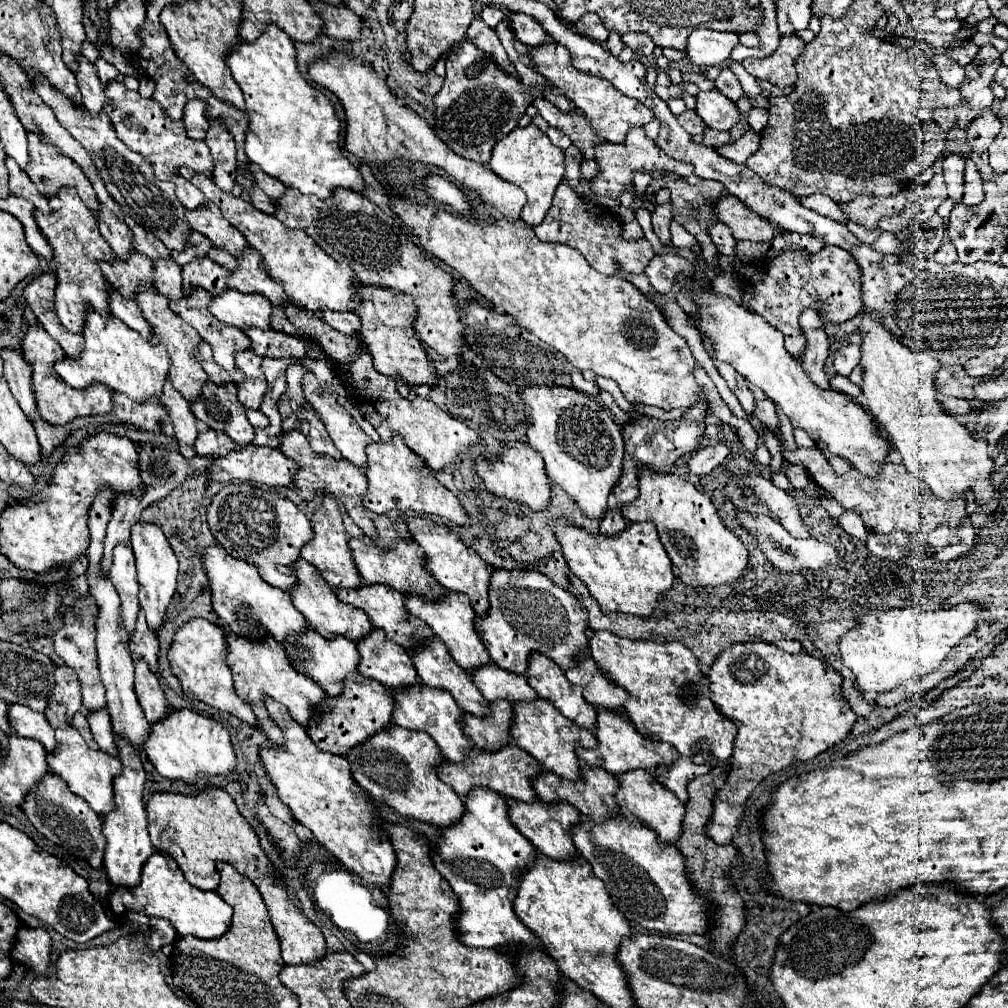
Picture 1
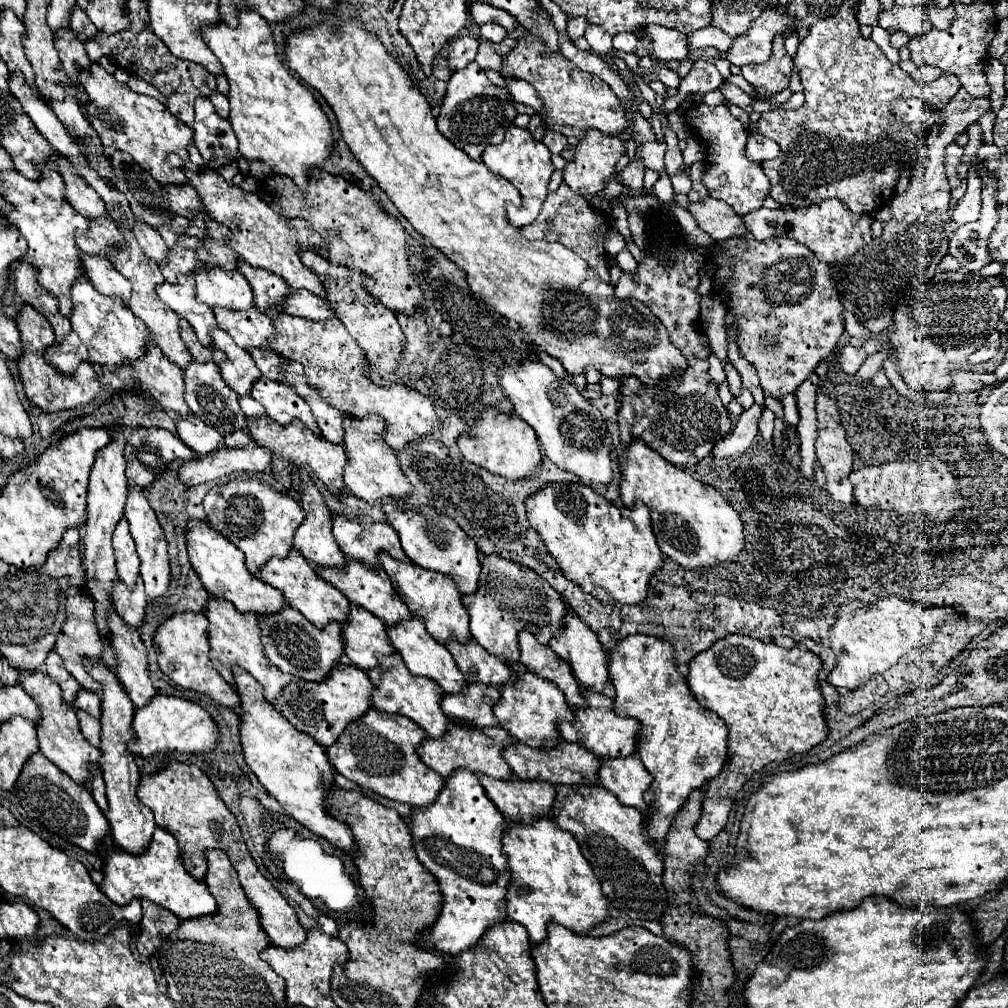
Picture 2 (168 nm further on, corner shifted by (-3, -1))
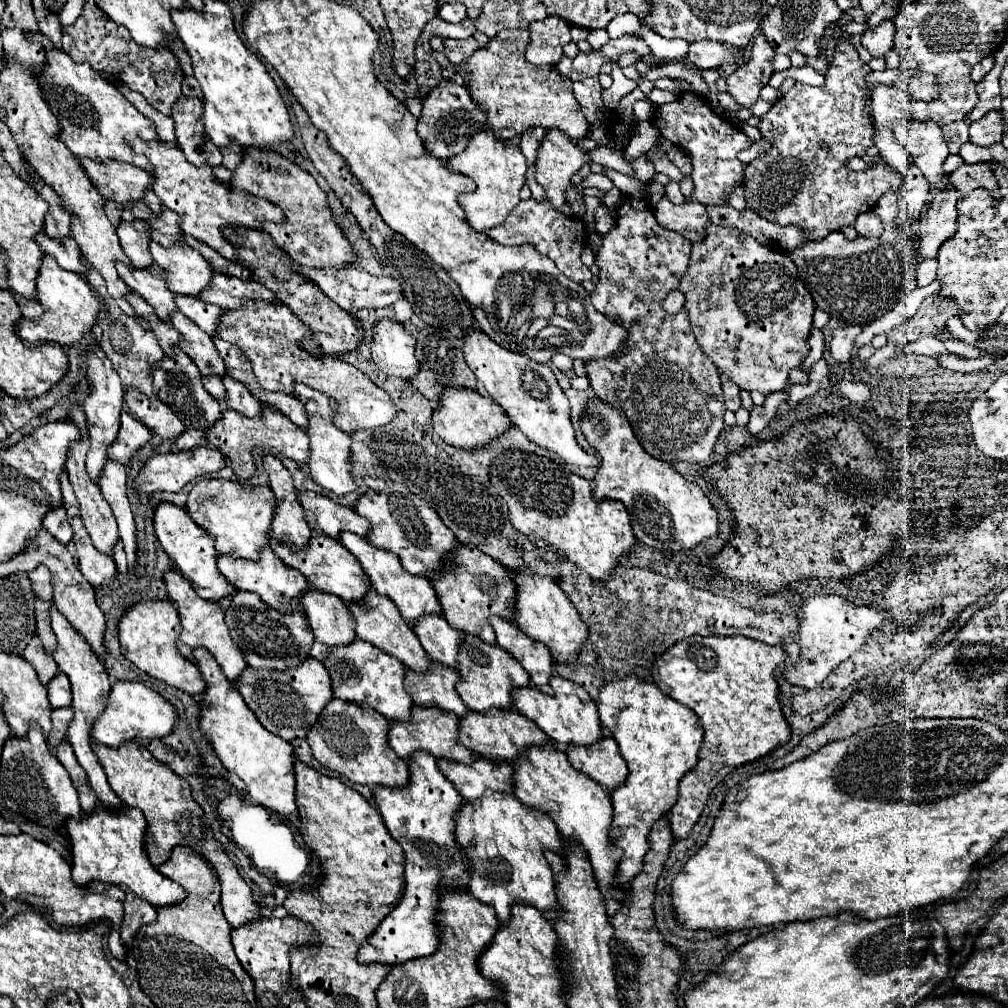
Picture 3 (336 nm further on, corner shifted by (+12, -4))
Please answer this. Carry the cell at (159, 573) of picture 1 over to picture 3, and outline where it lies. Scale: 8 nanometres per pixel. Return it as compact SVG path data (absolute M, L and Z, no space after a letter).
M107 460L105 468L101 470L99 488L103 498L113 510L113 516L119 526L119 538L125 544L129 568L133 568L137 560L137 544L135 544L135 520L127 498L127 468L123 464L117 464L115 460Z

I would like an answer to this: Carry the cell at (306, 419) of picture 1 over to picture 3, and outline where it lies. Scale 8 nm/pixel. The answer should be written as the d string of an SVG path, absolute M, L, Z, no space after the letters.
M229 376L221 378L221 382L227 390L225 400L223 400L227 404L227 408L233 408L233 410L237 410L245 416L253 416L253 418L257 418L261 414L261 402L251 392L247 392L247 388L243 384L239 384L237 380L233 380Z

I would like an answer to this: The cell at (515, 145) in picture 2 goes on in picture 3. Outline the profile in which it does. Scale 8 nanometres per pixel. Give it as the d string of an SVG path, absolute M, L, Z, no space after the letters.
M483 130L473 140L469 140L465 152L453 156L447 160L447 166L451 172L465 174L475 180L477 190L463 194L459 198L459 204L465 212L467 224L477 232L487 232L509 216L509 212L519 204L519 190L525 184L525 172L527 172L527 160L521 154L519 146L505 146L501 140L493 136L493 132Z

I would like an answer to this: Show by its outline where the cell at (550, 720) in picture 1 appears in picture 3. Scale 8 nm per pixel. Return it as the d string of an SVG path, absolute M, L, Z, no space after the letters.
M465 636L457 654L457 670L461 680L457 682L457 692L467 708L483 712L487 708L511 708L511 688L513 686L527 686L529 674L527 670L505 650L497 644L485 644L475 636Z

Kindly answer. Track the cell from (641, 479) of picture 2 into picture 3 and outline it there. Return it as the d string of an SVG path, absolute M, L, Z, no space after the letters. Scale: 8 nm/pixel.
M589 398L587 400L587 408L581 414L581 432L585 436L585 440L589 442L591 448L597 450L597 454L601 456L601 464L599 470L593 478L593 498L595 500L619 500L625 504L629 516L631 516L631 526L635 536L645 542L647 546L653 546L657 550L687 550L693 548L695 544L713 538L719 534L719 520L717 520L717 512L713 510L709 498L703 494L703 490L685 480L671 464L653 458L651 454L647 454L643 450L643 446L639 444L639 440L633 434L633 428L627 420L627 416L619 410L613 408L611 404L605 404L599 398Z

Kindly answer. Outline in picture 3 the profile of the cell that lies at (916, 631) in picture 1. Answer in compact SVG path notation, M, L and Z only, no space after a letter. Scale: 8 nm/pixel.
M815 594L803 598L799 604L799 646L801 654L797 662L783 672L783 678L789 684L801 686L805 690L815 688L821 684L831 670L835 670L837 664L847 660L851 654L861 650L863 642L867 640L869 632L875 628L881 628L881 620L885 618L885 612L873 606L859 606L853 602L847 602L845 598L837 594Z

